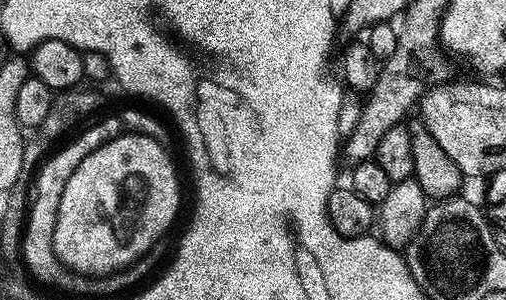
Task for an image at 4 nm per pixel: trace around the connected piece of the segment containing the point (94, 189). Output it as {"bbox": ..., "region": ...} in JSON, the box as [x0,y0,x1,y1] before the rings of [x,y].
{"bbox":[53,132,181,276],"region":[[[122,132],[116,138],[103,143],[75,172],[71,172],[71,180],[67,180],[67,188],[63,188],[63,200],[59,200],[59,216],[55,220],[55,236],[53,246],[61,262],[75,274],[86,276],[104,276],[106,274],[116,274],[119,270],[124,270],[132,262],[138,262],[140,258],[146,257],[150,253],[149,249],[168,232],[173,226],[173,221],[177,218],[177,213],[181,210],[181,182],[177,179],[177,166],[173,163],[173,158],[161,147],[162,143],[149,135],[136,132]]]}

